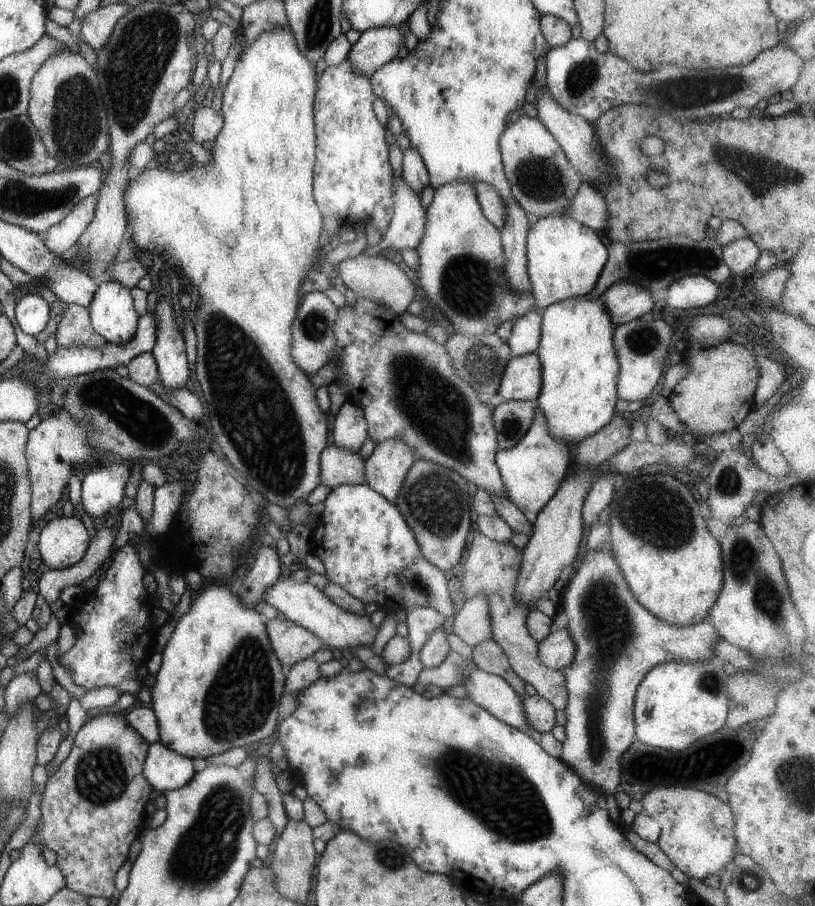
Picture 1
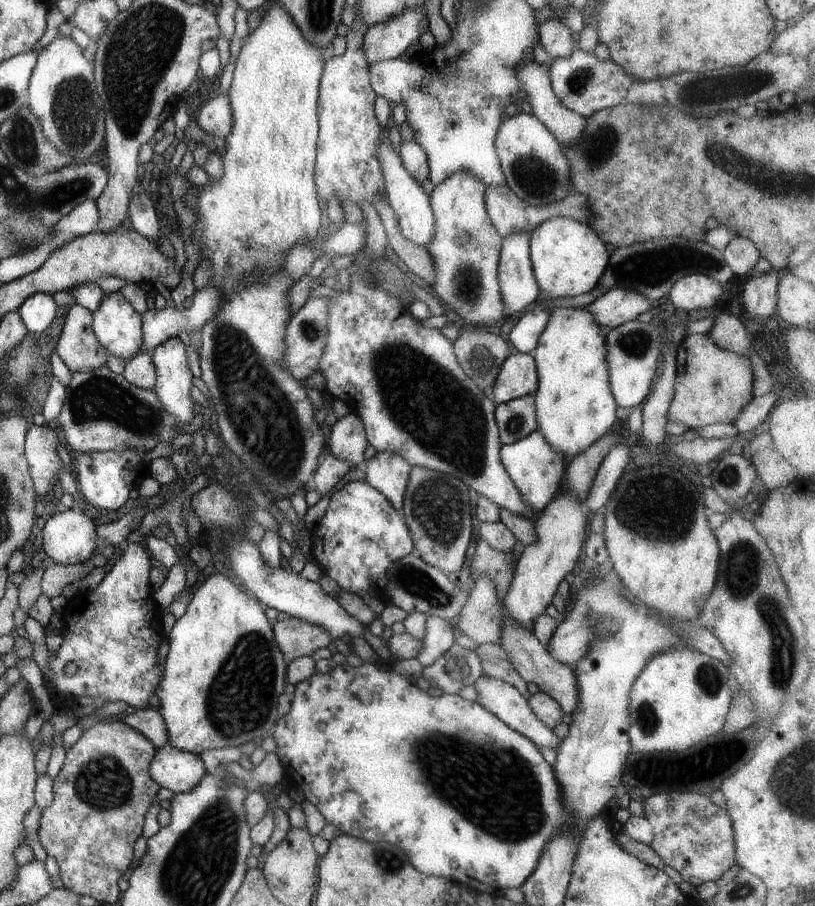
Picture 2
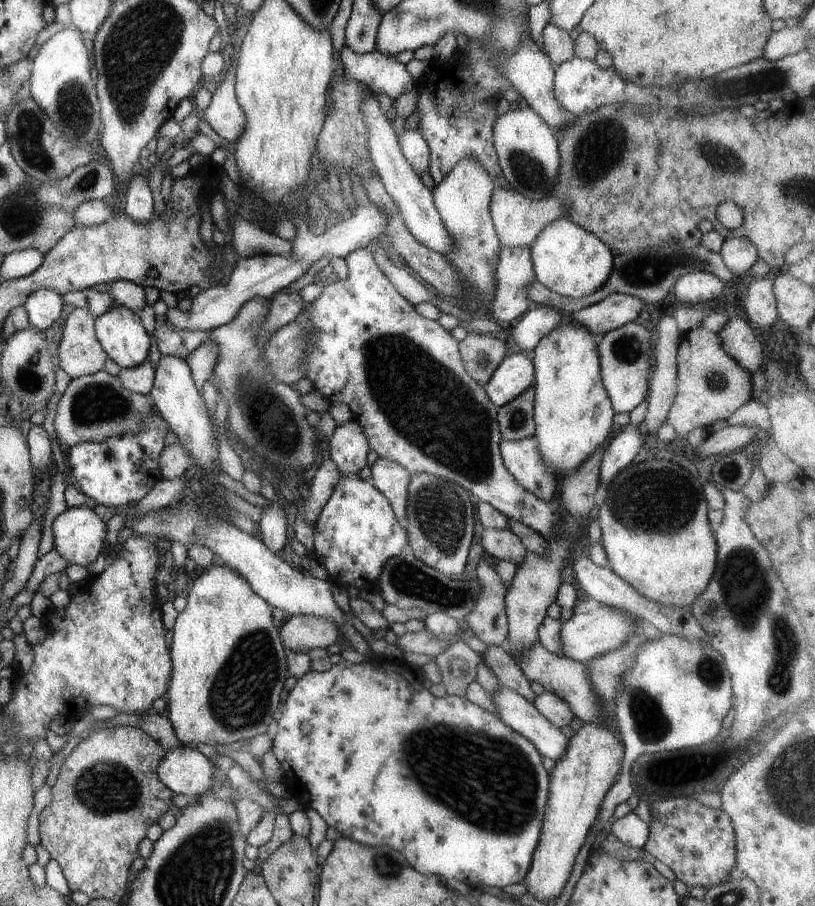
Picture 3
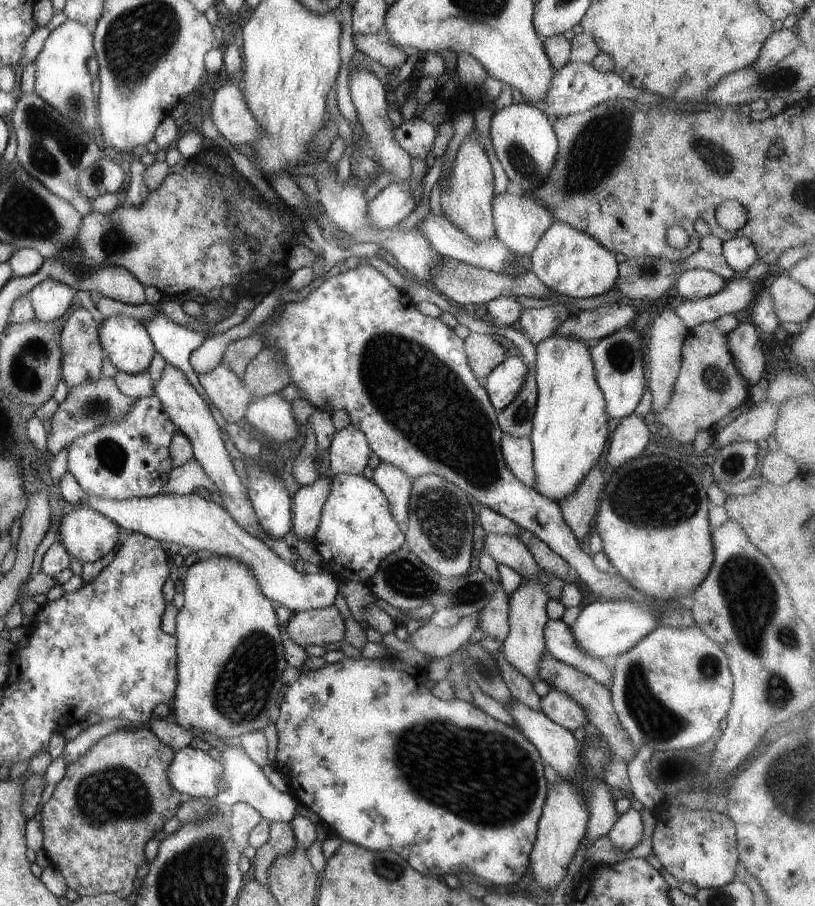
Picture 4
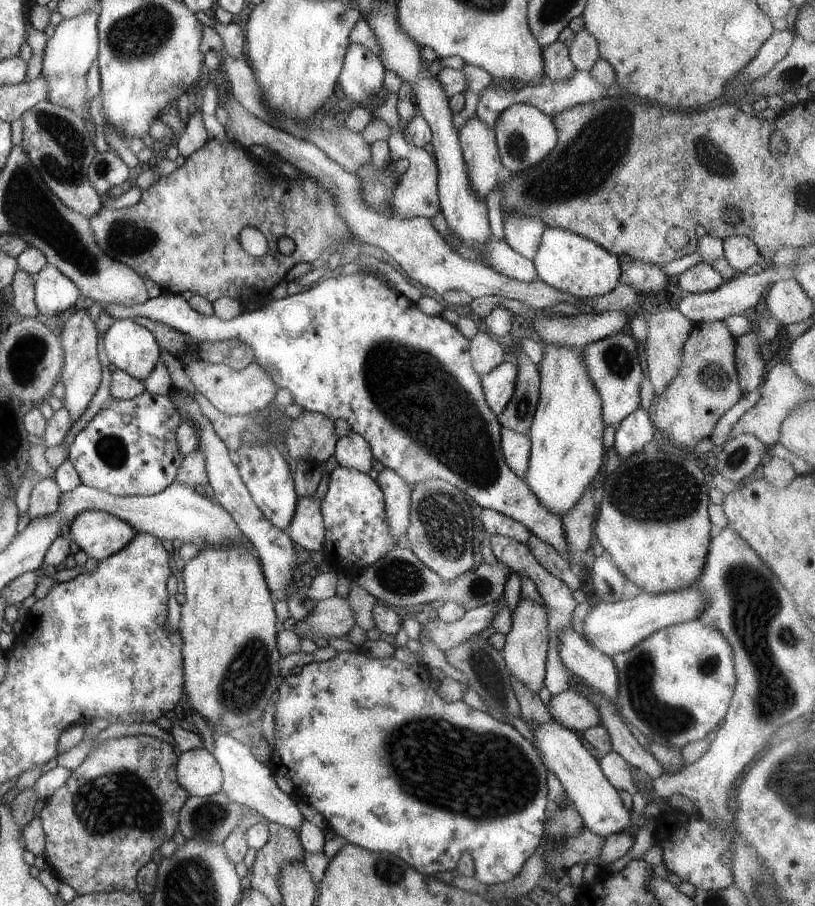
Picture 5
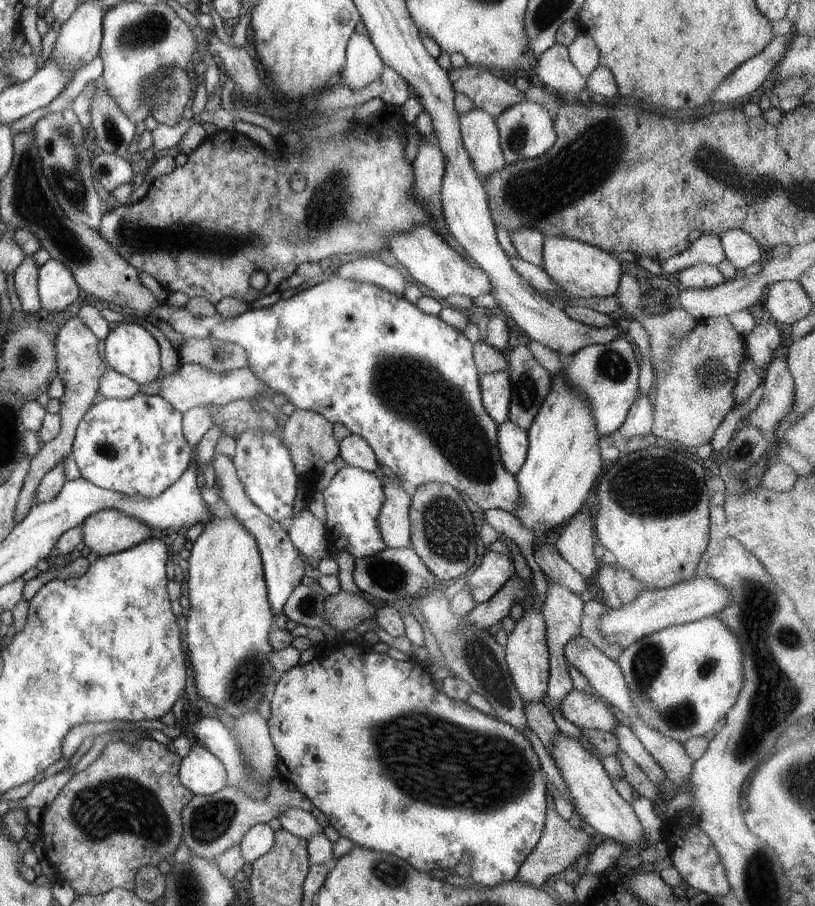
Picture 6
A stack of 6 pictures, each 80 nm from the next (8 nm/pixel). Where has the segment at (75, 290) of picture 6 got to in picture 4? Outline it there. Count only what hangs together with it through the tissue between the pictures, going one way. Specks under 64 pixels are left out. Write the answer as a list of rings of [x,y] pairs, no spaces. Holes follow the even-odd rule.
[[[46,279],[38,282],[26,297],[31,303],[34,318],[42,323],[50,323],[65,314],[74,292],[69,285]]]

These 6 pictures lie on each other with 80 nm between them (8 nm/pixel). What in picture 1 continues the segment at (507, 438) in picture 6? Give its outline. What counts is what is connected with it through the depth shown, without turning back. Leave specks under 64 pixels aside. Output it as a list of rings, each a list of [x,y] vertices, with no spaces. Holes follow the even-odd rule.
[[[538,410],[529,430],[515,446],[509,449],[497,449],[494,461],[502,478],[506,497],[519,509],[531,526],[537,513],[555,494],[559,483],[563,480],[564,470],[569,468],[569,462],[572,460],[572,452],[570,445],[551,438],[543,414]]]

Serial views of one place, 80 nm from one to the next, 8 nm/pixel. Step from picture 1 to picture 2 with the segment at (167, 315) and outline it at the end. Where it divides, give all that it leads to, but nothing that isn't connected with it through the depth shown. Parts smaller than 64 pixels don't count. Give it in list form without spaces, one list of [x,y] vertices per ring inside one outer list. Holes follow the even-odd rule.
[[[171,336],[171,338],[167,338],[165,342],[159,344],[153,350],[151,359],[155,370],[155,381],[151,392],[153,392],[155,400],[159,402],[163,412],[167,412],[167,414],[171,414],[171,418],[175,418],[179,428],[189,429],[196,416],[195,404],[197,402],[190,395],[193,387],[191,384],[193,374],[191,374],[187,366],[184,345],[180,342],[178,336]]]

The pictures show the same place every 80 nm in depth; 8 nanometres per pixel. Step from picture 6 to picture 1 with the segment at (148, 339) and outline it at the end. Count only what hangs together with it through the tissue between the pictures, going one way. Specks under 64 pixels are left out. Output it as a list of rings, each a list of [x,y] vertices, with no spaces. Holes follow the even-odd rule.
[[[104,280],[98,286],[91,299],[91,306],[88,308],[91,326],[105,342],[123,346],[125,342],[131,342],[131,338],[137,332],[139,317],[133,308],[129,289],[115,280]]]

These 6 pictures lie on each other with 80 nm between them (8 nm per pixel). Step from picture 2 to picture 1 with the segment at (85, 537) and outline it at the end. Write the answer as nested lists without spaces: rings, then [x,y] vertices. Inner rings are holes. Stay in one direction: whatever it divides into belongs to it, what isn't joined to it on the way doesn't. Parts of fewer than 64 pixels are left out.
[[[75,514],[54,518],[38,534],[40,560],[50,570],[71,566],[83,558],[89,541],[81,518],[75,518]]]

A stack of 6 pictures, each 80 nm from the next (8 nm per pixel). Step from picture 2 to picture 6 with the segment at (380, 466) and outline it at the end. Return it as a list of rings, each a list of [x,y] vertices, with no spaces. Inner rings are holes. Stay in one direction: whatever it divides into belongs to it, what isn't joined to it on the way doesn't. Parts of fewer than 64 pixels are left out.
[[[384,479],[382,485],[384,501],[377,515],[378,531],[386,547],[407,547],[411,493],[398,480]]]

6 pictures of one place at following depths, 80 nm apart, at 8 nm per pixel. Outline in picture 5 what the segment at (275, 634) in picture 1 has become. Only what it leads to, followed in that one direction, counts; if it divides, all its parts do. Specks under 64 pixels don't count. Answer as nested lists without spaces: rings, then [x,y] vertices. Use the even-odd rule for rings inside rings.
[[[331,598],[316,602],[310,613],[293,624],[293,632],[301,639],[313,636],[345,638],[347,631],[355,625],[354,614],[346,599]]]

